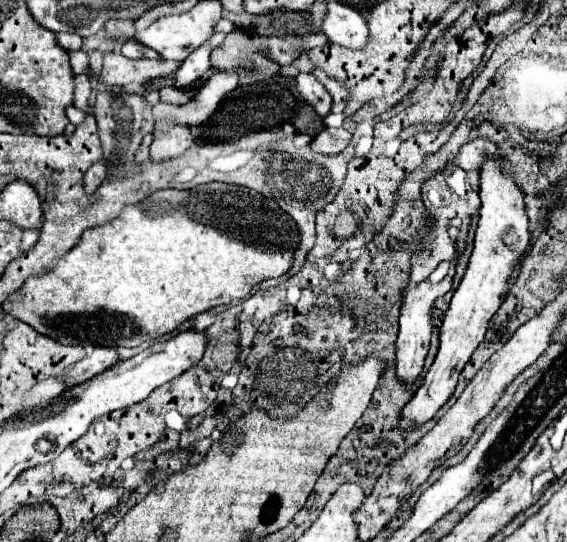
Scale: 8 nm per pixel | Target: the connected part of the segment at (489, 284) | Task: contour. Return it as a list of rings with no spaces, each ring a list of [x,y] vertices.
[[[488,159],[482,167],[480,179],[482,179],[480,181],[482,207],[480,207],[480,223],[476,229],[474,253],[470,257],[466,275],[460,287],[454,291],[450,307],[444,315],[436,359],[432,367],[426,371],[422,385],[406,403],[406,409],[402,409],[400,413],[400,425],[404,431],[414,431],[426,421],[430,421],[438,413],[438,409],[452,397],[454,387],[458,383],[458,375],[468,363],[470,355],[482,343],[484,333],[488,329],[488,321],[498,311],[500,303],[504,301],[504,295],[508,291],[506,283],[510,279],[514,263],[526,251],[528,241],[530,241],[528,217],[526,217],[522,193],[514,181],[514,175],[506,167],[504,171],[500,171],[498,163],[494,163],[494,159]]]

